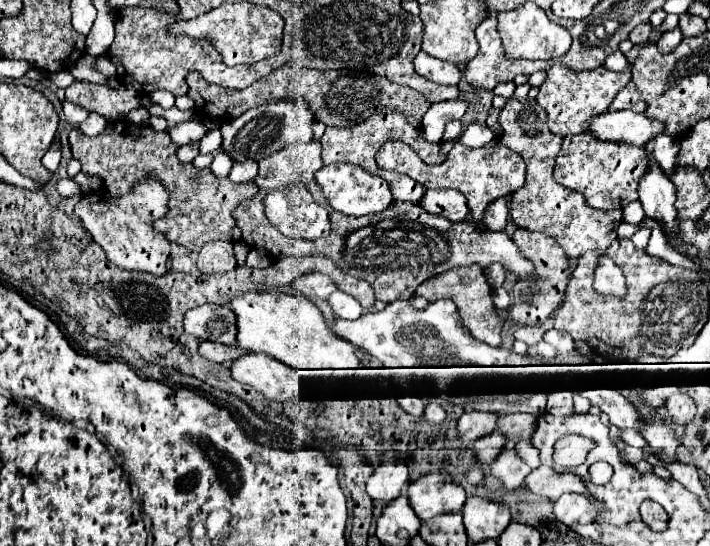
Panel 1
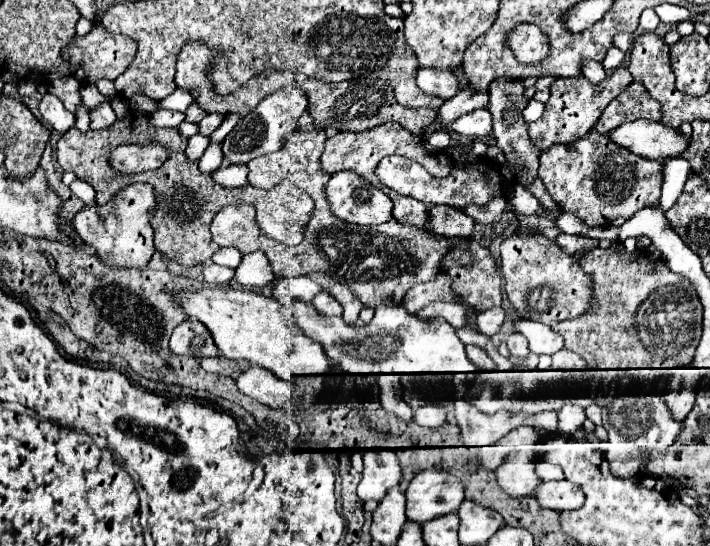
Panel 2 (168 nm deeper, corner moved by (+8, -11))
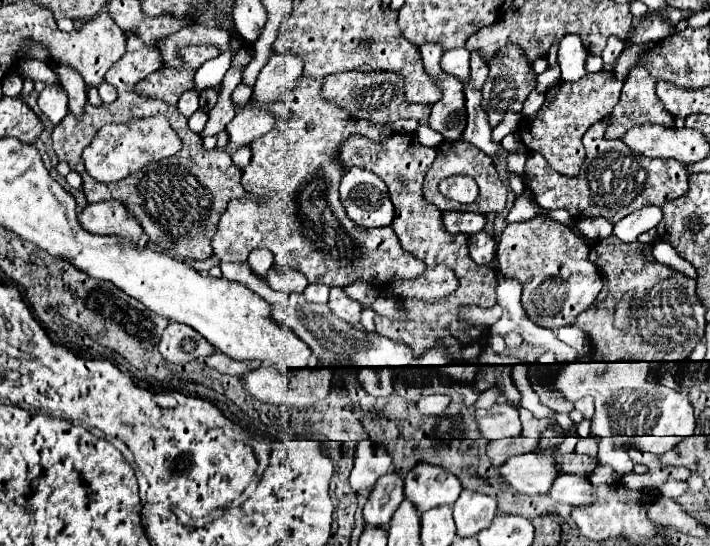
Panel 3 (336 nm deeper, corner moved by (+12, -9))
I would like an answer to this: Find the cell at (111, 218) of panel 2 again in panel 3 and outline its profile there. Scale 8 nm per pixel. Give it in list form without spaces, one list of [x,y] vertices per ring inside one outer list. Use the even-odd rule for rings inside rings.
[[[106,200],[100,204],[88,204],[78,214],[80,226],[92,234],[102,236],[122,236],[132,244],[138,244],[140,236],[144,234],[142,226],[132,218],[126,206],[118,200]]]

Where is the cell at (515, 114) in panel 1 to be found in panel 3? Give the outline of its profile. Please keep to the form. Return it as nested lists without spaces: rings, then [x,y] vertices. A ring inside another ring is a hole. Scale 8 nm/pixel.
[[[506,46],[504,50],[500,50],[488,66],[490,66],[490,78],[482,88],[482,106],[484,106],[484,112],[488,114],[490,126],[498,126],[506,112],[522,110],[528,94],[534,90],[536,74],[528,66],[528,62],[524,62],[524,58],[520,58],[520,48],[516,48],[516,46]]]

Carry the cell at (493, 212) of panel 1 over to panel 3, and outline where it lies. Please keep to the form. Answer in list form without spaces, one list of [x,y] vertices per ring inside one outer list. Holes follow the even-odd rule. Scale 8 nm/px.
[[[444,140],[438,148],[436,148],[436,162],[432,164],[432,168],[428,170],[426,178],[424,178],[424,198],[432,204],[436,204],[442,212],[446,210],[456,210],[456,212],[462,212],[462,210],[470,210],[470,212],[478,212],[478,214],[498,214],[504,210],[504,204],[506,204],[506,196],[508,196],[508,184],[504,180],[500,180],[500,174],[496,172],[496,168],[492,166],[492,158],[488,158],[486,154],[482,154],[476,146],[464,142],[464,140],[456,140],[456,142],[450,142],[450,140]],[[460,172],[466,172],[468,176],[472,176],[480,188],[480,196],[474,204],[460,204],[460,202],[452,202],[448,198],[444,198],[438,190],[438,182],[444,178],[444,176],[454,176],[454,174],[460,174]]]

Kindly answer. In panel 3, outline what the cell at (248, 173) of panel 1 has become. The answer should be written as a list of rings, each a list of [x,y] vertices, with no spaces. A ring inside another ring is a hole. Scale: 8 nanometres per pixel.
[[[244,146],[244,150],[236,150],[236,152],[232,154],[232,162],[234,162],[234,166],[238,166],[240,170],[244,170],[244,168],[248,166],[248,162],[250,162],[250,148]]]

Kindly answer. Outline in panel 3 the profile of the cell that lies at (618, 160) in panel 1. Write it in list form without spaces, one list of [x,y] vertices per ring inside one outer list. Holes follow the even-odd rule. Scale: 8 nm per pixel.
[[[602,120],[602,122],[596,122],[594,126],[590,126],[588,132],[584,134],[586,160],[584,160],[584,166],[582,166],[580,174],[574,176],[574,178],[558,174],[556,170],[552,170],[548,166],[548,160],[540,152],[530,152],[528,154],[526,168],[524,168],[524,178],[526,178],[526,184],[530,186],[530,190],[534,192],[536,202],[542,208],[548,208],[548,210],[550,208],[564,208],[572,214],[574,220],[582,220],[582,218],[588,218],[588,216],[604,216],[612,224],[616,224],[618,220],[626,218],[628,214],[632,214],[632,212],[636,212],[644,206],[652,206],[652,204],[662,206],[666,200],[680,198],[688,190],[688,172],[684,170],[682,162],[640,156],[640,154],[632,152],[622,140],[606,140],[604,130],[606,130],[606,122]]]

